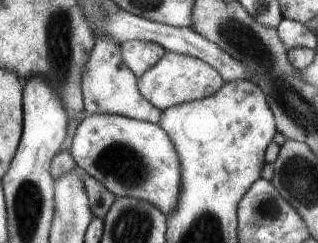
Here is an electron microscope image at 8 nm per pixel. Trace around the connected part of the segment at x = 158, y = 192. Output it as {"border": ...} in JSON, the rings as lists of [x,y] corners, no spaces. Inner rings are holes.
{"border":[[[87,114],[73,135],[67,155],[118,198],[149,201],[165,212],[166,217],[177,210],[182,191],[182,163],[176,145],[160,125],[116,114]]]}

